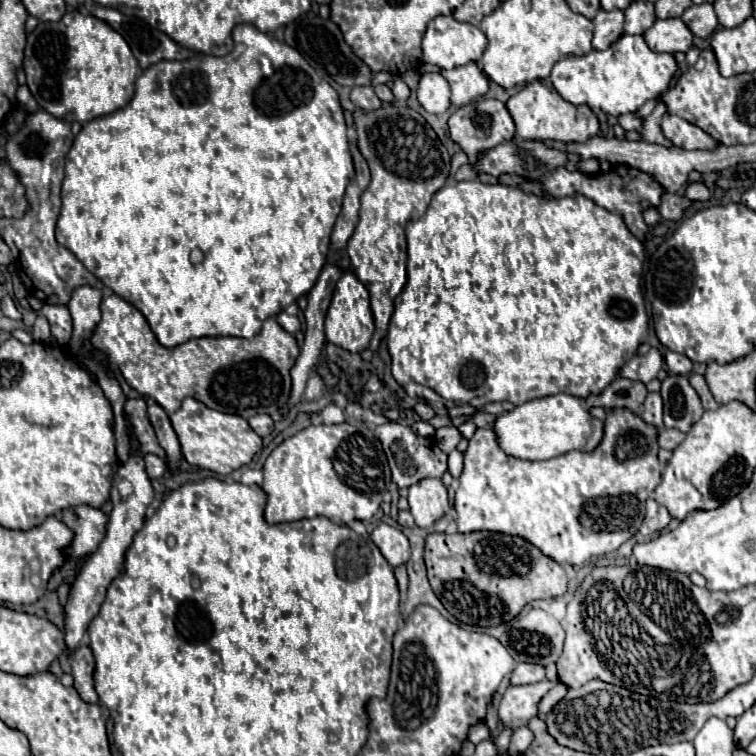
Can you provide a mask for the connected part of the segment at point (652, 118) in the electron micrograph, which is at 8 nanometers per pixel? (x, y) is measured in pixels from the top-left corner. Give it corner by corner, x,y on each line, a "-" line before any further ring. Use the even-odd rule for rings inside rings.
659,101
659,105
655,107
655,111
643,121
643,127
639,131
641,139
645,143
657,143
657,145
665,145
665,147
673,147
673,143
669,143
669,139
665,139
663,131
661,131
661,119
665,115
665,103
-
663,105
663,107
661,107

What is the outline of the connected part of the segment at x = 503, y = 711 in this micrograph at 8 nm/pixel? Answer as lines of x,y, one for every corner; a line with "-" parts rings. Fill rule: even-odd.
539,681
533,685
509,685
499,703
499,717
507,727
519,729
537,715
537,703
553,687
551,681

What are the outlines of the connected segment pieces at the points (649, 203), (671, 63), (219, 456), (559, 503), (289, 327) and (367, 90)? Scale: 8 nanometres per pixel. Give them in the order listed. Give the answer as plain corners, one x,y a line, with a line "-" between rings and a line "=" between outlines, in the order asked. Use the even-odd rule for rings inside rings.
611,165
611,169
587,175
581,171
569,171
565,167
557,167
557,171
551,171
549,175
539,179
539,185
543,187
543,191
551,197
571,197
571,195
585,195
591,201
595,201
597,205
605,207
611,213
619,213
623,217
623,221
627,223
627,229
641,241
645,243
649,237
649,227
643,221
643,211
649,207
659,207
661,203
661,195
665,193
665,189
661,187
661,183
657,183
657,179
653,179
653,175
641,171
641,169
633,169
629,165
=
621,35
609,49
591,51
583,57
561,59
549,79
557,93
573,105
589,105
607,115
623,115
637,111
645,101
657,99
671,83
677,61
671,53
655,53
647,47
643,35
=
187,397
181,403
181,409
171,415
171,423
179,437
183,457
191,465
197,465
201,469
211,469
221,475
227,475
247,465
253,459
253,455
261,449
261,437
249,427
247,419
239,415
213,411
193,397
=
607,409
603,427
603,441
591,453
569,451
547,461
521,461
509,457
497,445
497,437
491,429
477,429
465,453
465,467
459,477
459,489
453,503
459,531
499,531
507,535
519,535
529,539
529,543
561,565
581,565
589,557
619,549
619,545
629,541
639,531
639,525
645,517
645,501
649,493
661,483
657,427
649,427
649,423
645,423
633,411
613,409
=
281,311
281,313
277,315
277,321
279,321
279,323
281,323
281,327
283,327
285,331
289,331
289,333
297,333
297,331
301,329
299,319
297,319
295,315
287,315
285,311
=
353,87
351,101
361,111
375,111
377,107
383,105
383,101
375,95
373,87

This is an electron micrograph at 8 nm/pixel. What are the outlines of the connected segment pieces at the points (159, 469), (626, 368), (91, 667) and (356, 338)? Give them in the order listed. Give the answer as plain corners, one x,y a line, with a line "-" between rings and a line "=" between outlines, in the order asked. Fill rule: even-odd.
145,455
145,463
147,463
147,475
151,479
161,477
165,473
165,461
159,459
157,455
=
653,347
647,355
635,355
629,363
625,363
621,369
621,377
649,383
651,379
657,377
661,367
663,367
663,355
659,349
=
79,647
73,657
71,657
71,667
73,667
73,687
77,689
79,697
85,703
97,703
99,697
93,687
93,671
95,671
95,661
93,653
89,647
=
347,269
343,277
337,281
337,287
335,287
327,317
325,317
325,337
327,341
331,341
333,345
341,349
359,353
365,347
369,347
373,331
375,331
375,325
373,325
373,313
369,307
369,293
365,285
357,279
357,275
351,269

